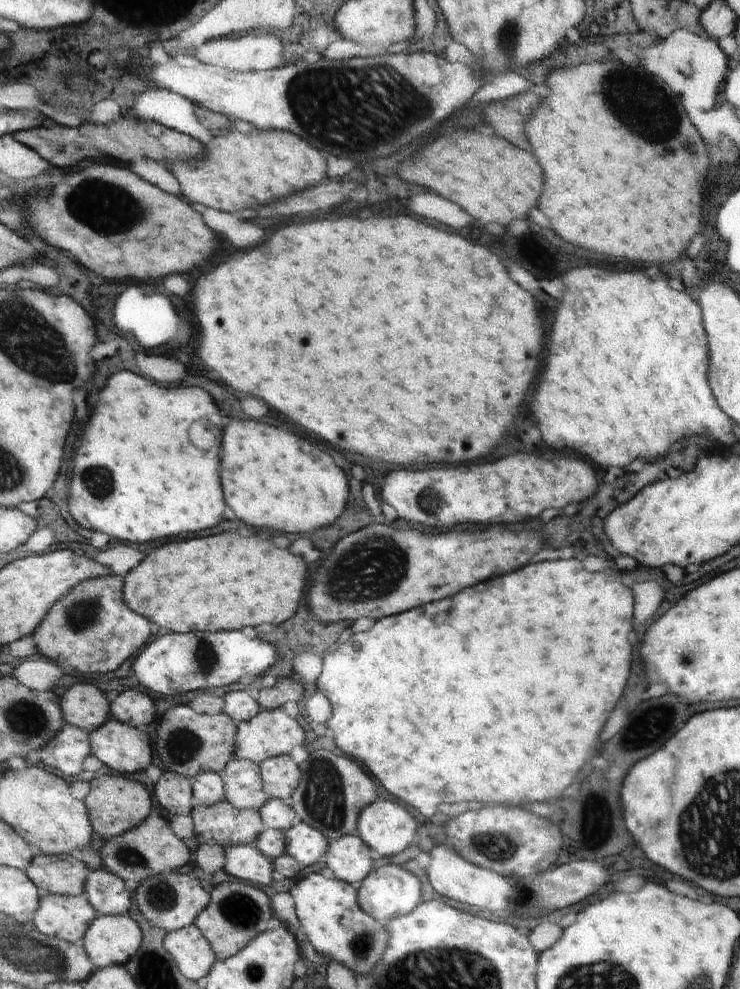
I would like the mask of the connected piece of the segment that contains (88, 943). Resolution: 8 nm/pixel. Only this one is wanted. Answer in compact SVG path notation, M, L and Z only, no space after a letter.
M98 915L81 941L96 969L126 965L142 942L140 926L128 915Z

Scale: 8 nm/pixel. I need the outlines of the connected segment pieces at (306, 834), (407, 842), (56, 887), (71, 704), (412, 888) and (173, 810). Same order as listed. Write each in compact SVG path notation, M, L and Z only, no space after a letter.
M297 821L286 832L286 854L289 854L302 868L312 866L324 859L329 842L322 832Z
M378 798L362 810L356 830L376 857L384 857L414 844L416 826L417 820L404 806Z
M36 850L31 866L26 868L28 878L32 879L41 892L54 892L68 896L84 893L89 870L78 854L44 854Z
M74 684L62 696L64 723L80 727L89 733L111 719L111 702L101 684Z
M384 864L372 869L368 876L360 882L358 887L358 904L360 908L376 920L394 920L410 914L422 900L422 884L420 880L400 865Z
M164 771L159 780L154 784L154 794L156 800L160 802L162 808L165 808L172 815L188 816L193 811L190 800L193 798L193 781L177 772Z

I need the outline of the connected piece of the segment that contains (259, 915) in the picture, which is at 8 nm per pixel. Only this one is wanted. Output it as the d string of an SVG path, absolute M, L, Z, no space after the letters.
M223 882L213 886L209 903L198 916L195 925L212 947L217 961L240 952L248 942L276 924L270 897L257 886L246 882Z

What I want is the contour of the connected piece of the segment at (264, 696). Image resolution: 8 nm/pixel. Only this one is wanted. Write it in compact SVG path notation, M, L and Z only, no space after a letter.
M275 678L274 684L263 687L259 692L258 704L264 710L283 708L286 702L298 702L304 694L304 688L290 678Z

